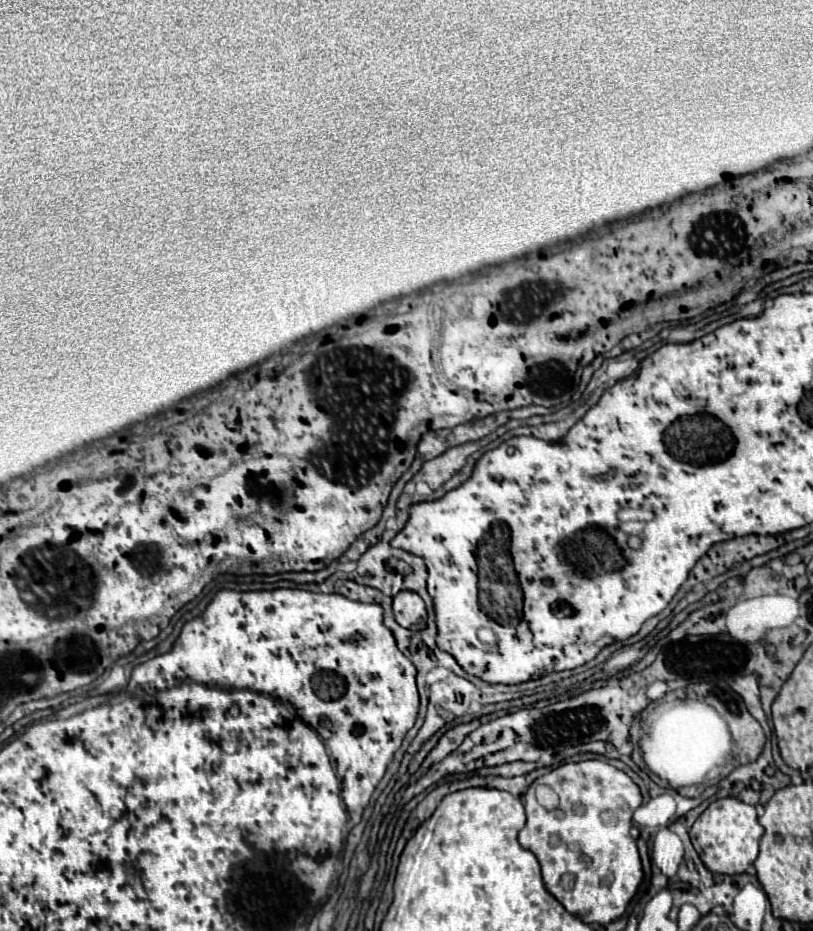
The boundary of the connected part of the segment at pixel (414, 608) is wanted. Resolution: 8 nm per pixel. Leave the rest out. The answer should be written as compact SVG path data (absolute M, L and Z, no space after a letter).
M402 590L394 596L394 616L396 622L404 628L410 630L422 630L426 626L426 608L424 608L424 600L410 592L410 590Z

